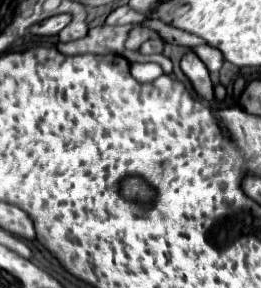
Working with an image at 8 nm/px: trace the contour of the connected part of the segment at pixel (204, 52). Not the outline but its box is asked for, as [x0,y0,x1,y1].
[193,46,223,72]

